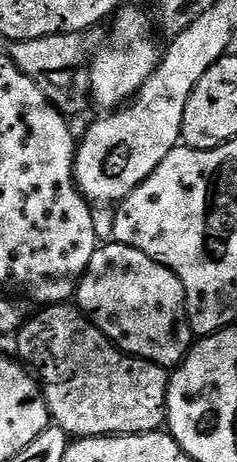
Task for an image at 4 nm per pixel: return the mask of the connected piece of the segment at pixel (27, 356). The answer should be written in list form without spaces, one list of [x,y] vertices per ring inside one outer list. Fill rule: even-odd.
[[[64,303],[61,305],[49,305],[38,310],[39,314],[32,316],[27,324],[19,330],[17,340],[19,340],[18,360],[22,364],[30,367],[37,374],[37,380],[41,386],[41,395],[47,404],[47,410],[51,413],[51,420],[72,438],[80,437],[114,437],[116,435],[126,435],[129,433],[157,433],[167,424],[167,383],[169,373],[162,365],[155,365],[147,361],[144,357],[132,357],[130,353],[111,344],[103,332],[91,321],[88,321],[74,304]]]

